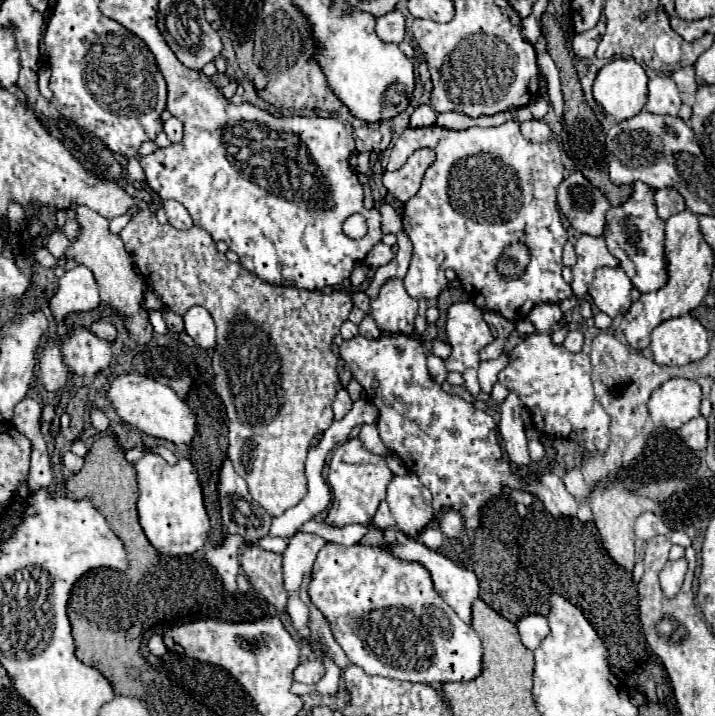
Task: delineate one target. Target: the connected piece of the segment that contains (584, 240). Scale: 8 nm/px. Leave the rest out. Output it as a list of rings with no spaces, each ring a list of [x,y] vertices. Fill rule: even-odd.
[[[582,234],[576,242],[576,256],[578,262],[572,268],[574,280],[572,280],[572,292],[574,296],[584,296],[588,292],[588,286],[594,278],[594,270],[602,268],[602,266],[618,266],[616,258],[608,252],[606,242],[602,236],[588,236]]]

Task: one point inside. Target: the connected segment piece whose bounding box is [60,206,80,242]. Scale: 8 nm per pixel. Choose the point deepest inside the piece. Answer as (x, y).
(71, 228)

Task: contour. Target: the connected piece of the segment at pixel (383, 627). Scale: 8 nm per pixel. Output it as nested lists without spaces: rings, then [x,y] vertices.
[[[328,544],[320,550],[316,562],[314,562],[314,574],[312,574],[312,582],[308,588],[308,594],[312,598],[312,602],[318,606],[318,610],[326,616],[326,620],[330,622],[332,634],[336,638],[336,642],[344,648],[346,656],[350,658],[352,664],[360,666],[366,674],[376,674],[376,676],[386,676],[386,678],[396,678],[396,680],[408,680],[408,682],[426,682],[426,684],[436,684],[436,682],[470,682],[474,678],[480,676],[482,672],[482,642],[480,636],[474,632],[472,626],[464,624],[454,610],[440,598],[440,594],[434,588],[432,576],[430,572],[420,564],[420,562],[408,562],[402,560],[398,556],[392,554],[392,548],[386,546],[364,546],[364,544],[354,544],[354,546],[342,546],[342,544]]]

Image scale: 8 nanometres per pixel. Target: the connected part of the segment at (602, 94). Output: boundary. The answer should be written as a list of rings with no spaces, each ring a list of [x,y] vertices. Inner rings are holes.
[[[616,58],[610,60],[596,76],[594,80],[594,100],[604,108],[606,116],[610,116],[614,122],[628,120],[636,116],[648,102],[648,76],[644,68],[636,60],[626,60],[626,58]]]

